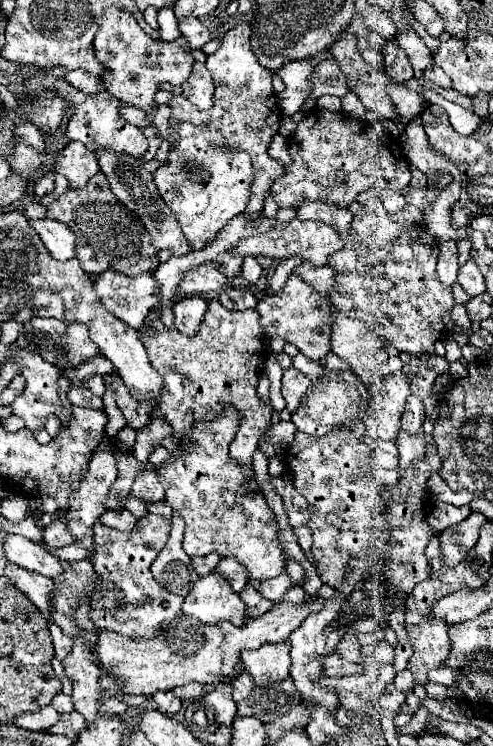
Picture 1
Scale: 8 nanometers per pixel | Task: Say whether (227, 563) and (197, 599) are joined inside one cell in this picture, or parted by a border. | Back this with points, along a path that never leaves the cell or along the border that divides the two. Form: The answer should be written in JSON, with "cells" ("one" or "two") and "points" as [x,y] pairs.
{"cells":"two","points":[[216,570],[221,571],[221,573],[225,575],[225,577],[229,579],[229,581],[231,582],[233,589],[237,593],[239,593]]}

